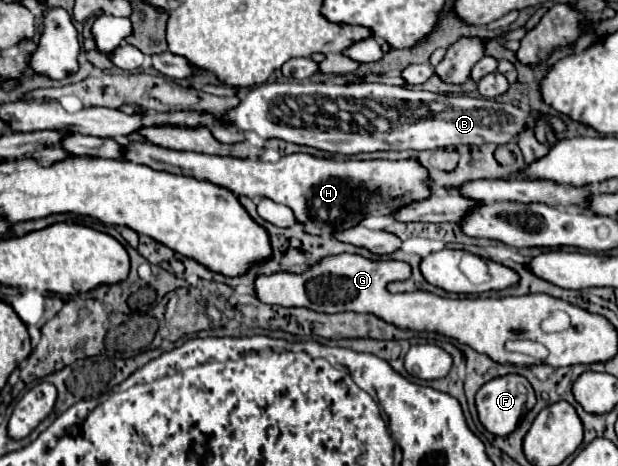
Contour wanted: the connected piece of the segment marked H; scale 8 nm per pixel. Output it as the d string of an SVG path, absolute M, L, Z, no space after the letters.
M129 141L123 145L123 157L133 163L149 165L159 171L205 179L231 189L235 195L267 197L293 209L297 223L311 235L329 235L353 227L367 215L393 215L399 207L421 201L431 195L427 171L413 159L407 161L331 161L303 153L281 157L275 163L261 159L215 157L191 151L165 149L149 141Z

